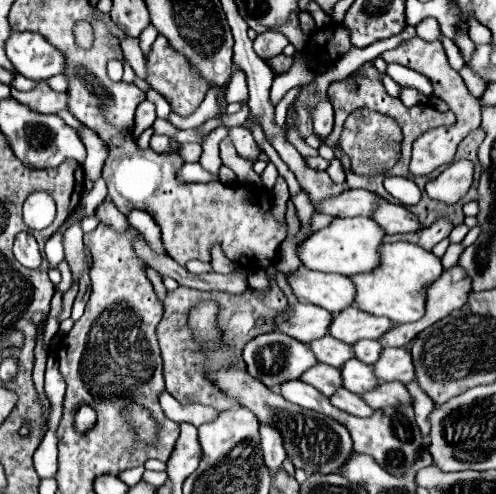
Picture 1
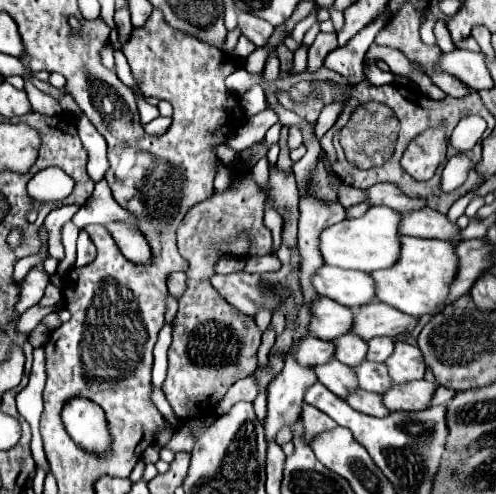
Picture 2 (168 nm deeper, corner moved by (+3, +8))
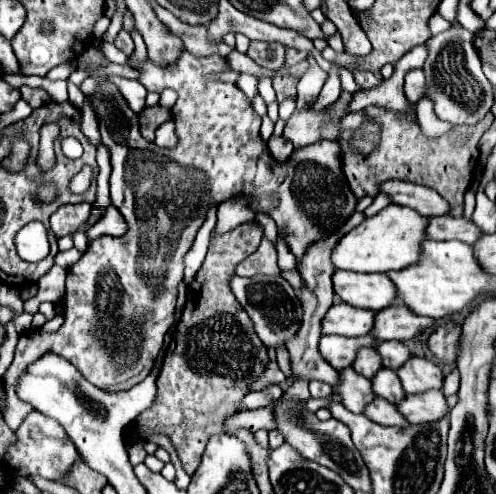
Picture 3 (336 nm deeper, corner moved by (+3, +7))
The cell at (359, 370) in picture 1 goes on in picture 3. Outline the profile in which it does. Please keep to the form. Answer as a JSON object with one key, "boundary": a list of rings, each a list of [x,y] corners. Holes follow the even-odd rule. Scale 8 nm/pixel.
{"boundary":[[[385,367],[379,369],[371,379],[371,383],[373,383],[373,391],[391,403],[399,403],[405,397],[401,381],[393,369],[385,369]]]}

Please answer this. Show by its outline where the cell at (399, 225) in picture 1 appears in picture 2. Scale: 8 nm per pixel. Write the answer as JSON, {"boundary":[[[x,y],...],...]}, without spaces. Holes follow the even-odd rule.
{"boundary":[[[431,208],[403,214],[399,232],[407,236],[437,238],[437,240],[459,240],[461,236],[461,228],[457,224],[451,224],[445,214],[435,212]]]}

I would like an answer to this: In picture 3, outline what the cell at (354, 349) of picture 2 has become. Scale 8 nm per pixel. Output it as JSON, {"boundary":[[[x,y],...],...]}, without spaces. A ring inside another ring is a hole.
{"boundary":[[[361,347],[361,349],[357,351],[355,361],[353,361],[353,369],[355,369],[357,373],[361,373],[363,377],[371,379],[371,377],[381,369],[381,357],[377,355],[375,349],[371,349],[371,347]]]}

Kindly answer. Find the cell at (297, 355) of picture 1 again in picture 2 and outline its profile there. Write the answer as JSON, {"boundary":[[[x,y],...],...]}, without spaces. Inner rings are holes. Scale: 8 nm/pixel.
{"boundary":[[[305,336],[305,340],[297,346],[297,360],[301,364],[317,366],[317,364],[327,364],[335,358],[335,344],[325,342],[315,336]]]}

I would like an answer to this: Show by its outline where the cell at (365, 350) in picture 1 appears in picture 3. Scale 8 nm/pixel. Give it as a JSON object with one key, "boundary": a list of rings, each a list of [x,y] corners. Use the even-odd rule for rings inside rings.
{"boundary":[[[379,341],[375,349],[387,369],[399,369],[411,357],[411,351],[401,341]]]}

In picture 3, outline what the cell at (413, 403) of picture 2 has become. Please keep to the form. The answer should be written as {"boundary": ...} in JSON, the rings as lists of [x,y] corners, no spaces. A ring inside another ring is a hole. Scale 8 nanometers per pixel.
{"boundary":[[[439,389],[421,395],[407,395],[397,409],[409,423],[431,423],[447,415],[447,403]]]}

